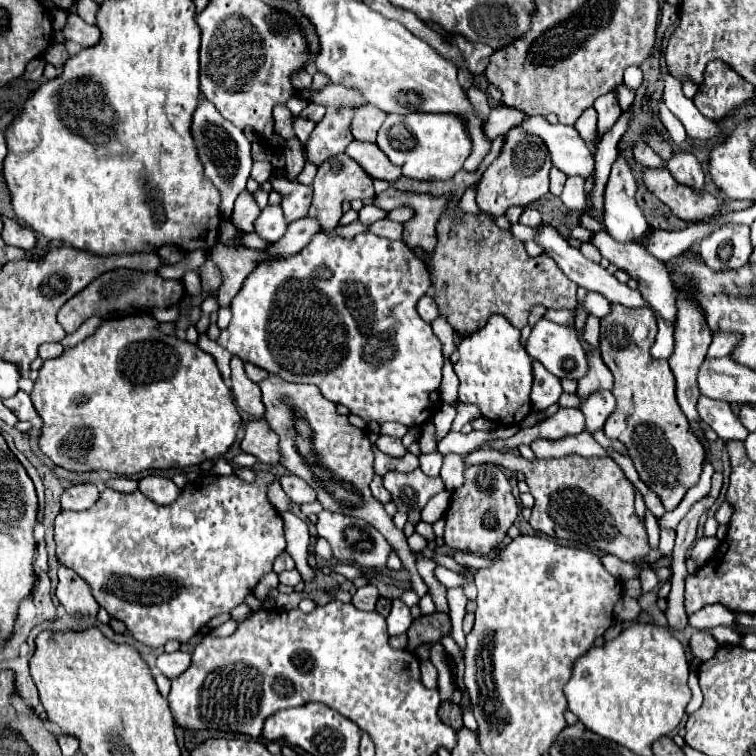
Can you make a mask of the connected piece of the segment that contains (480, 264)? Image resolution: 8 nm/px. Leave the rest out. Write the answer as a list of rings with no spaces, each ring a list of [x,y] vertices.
[[[456,200],[450,202],[436,226],[438,246],[430,256],[428,266],[432,296],[438,306],[446,310],[450,324],[460,330],[460,334],[466,336],[480,330],[492,314],[502,314],[516,328],[522,328],[528,324],[528,314],[536,304],[554,310],[576,310],[578,286],[566,278],[552,258],[546,254],[536,258],[528,256],[524,244],[514,240],[508,230],[500,230],[484,214],[452,214],[454,204]]]

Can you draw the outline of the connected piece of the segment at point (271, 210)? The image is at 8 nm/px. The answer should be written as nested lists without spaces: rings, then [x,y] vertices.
[[[266,206],[262,210],[262,214],[258,216],[256,220],[256,234],[268,242],[276,242],[284,236],[286,232],[286,222],[284,222],[284,216],[282,216],[282,210],[280,206]]]

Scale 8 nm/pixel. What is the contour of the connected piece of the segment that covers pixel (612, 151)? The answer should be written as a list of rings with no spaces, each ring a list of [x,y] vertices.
[[[626,110],[620,120],[612,126],[610,132],[606,132],[598,144],[598,154],[596,154],[596,190],[594,190],[594,206],[592,210],[602,212],[604,204],[602,204],[602,194],[604,194],[604,186],[608,182],[608,174],[610,168],[614,164],[614,160],[618,158],[618,142],[622,138],[622,134],[626,132],[630,120],[630,110]]]

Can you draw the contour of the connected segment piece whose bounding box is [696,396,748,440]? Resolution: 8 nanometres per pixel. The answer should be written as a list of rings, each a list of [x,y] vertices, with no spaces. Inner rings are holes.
[[[706,396],[698,398],[698,414],[700,418],[722,438],[722,440],[744,440],[748,430],[740,426],[740,420],[732,412],[730,404],[722,400],[712,400]]]

